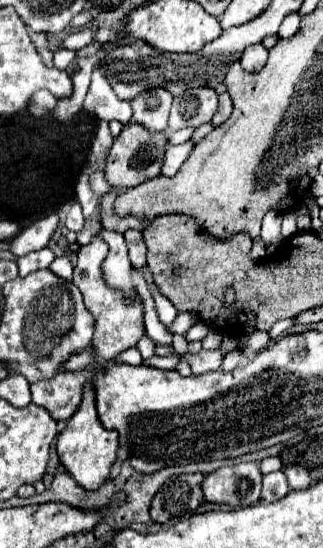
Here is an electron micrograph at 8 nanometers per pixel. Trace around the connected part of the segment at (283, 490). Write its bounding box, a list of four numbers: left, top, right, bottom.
[261,470,291,502]

